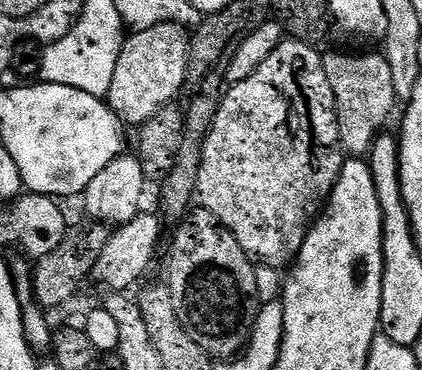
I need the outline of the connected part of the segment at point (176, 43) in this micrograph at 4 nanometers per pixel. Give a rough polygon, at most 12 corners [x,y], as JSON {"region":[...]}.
{"region":[[178,24],[127,35],[108,103],[123,125],[169,108],[191,71]]}

